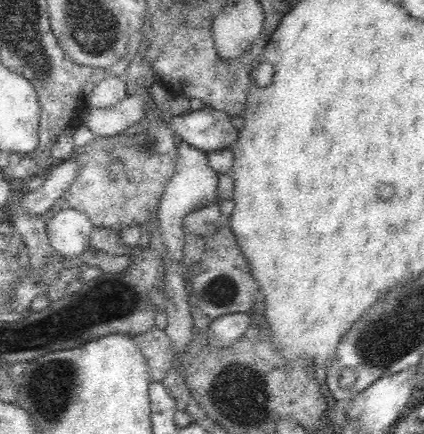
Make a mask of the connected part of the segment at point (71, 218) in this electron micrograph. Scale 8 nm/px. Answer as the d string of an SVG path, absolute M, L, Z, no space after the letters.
M63 207L58 213L48 215L46 231L52 247L61 257L77 260L91 248L92 227L93 223L85 213Z

